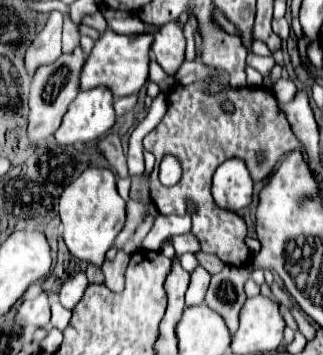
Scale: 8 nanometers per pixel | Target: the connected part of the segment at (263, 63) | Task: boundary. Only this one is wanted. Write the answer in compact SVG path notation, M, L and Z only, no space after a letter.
M253 53L247 55L247 63L251 67L255 67L261 75L263 75L263 89L271 89L273 83L271 83L271 69L275 67L275 59L267 59L267 57L257 57Z

